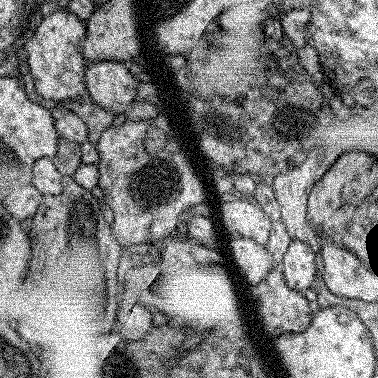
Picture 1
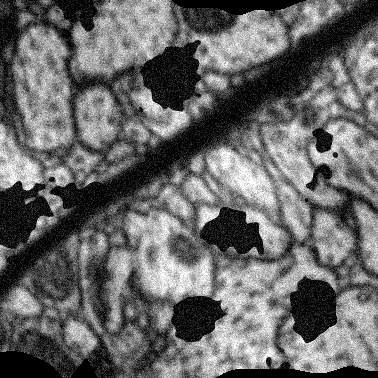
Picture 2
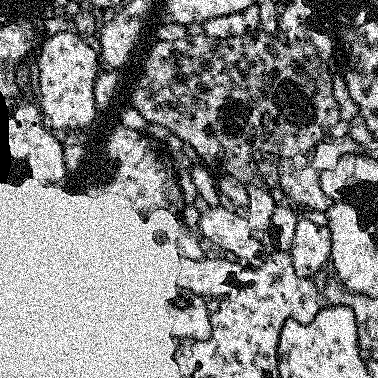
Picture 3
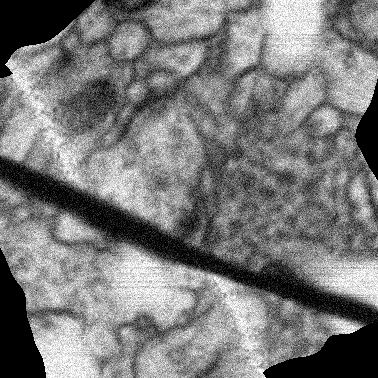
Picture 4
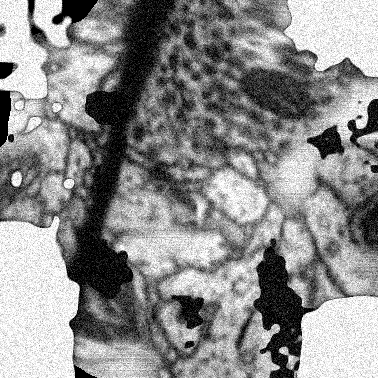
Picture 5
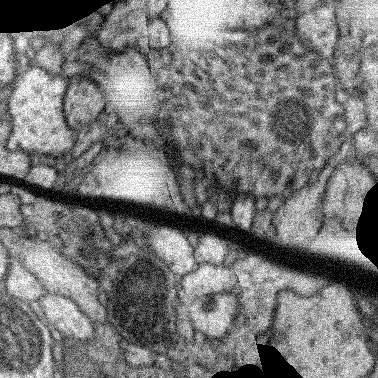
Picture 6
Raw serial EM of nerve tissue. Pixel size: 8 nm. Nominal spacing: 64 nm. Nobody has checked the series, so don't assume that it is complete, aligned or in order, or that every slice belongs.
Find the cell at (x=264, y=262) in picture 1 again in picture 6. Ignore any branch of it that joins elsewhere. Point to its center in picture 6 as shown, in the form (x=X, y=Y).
(x=208, y=280)

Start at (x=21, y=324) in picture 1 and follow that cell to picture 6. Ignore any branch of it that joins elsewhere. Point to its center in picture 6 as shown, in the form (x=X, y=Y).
(x=61, y=313)

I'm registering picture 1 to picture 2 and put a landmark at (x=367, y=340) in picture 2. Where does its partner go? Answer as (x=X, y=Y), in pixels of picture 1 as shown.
(x=356, y=363)

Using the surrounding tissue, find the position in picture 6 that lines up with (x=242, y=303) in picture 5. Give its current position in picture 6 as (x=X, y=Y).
(x=267, y=290)

